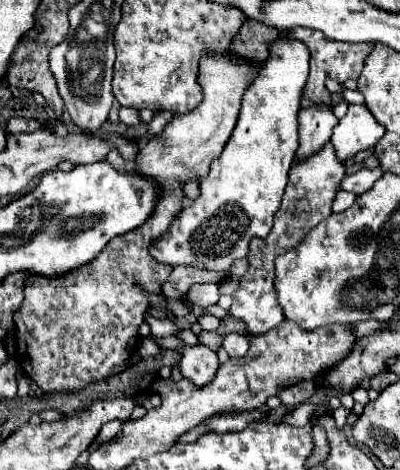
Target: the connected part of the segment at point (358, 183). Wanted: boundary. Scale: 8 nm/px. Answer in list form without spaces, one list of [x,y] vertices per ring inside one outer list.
[[[376,167],[376,169],[362,169],[362,171],[356,171],[354,175],[346,175],[342,181],[340,181],[340,189],[342,191],[352,191],[356,195],[368,191],[376,179],[382,177],[382,169]]]

